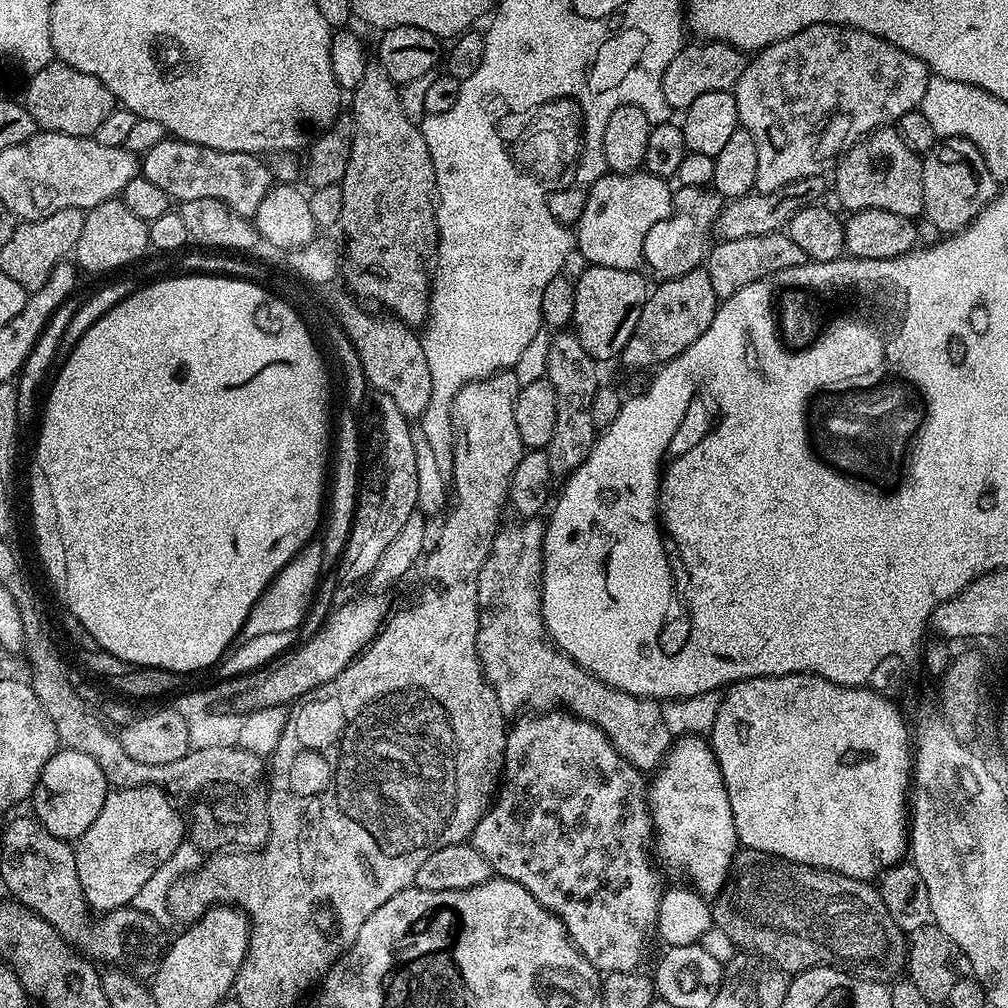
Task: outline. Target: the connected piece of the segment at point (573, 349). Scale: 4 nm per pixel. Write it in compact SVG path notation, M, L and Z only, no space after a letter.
M562 330L553 335L545 374L558 398L554 436L546 449L553 477L567 477L586 460L595 444L598 429L591 417L591 403L600 387L598 368L598 362L586 352L575 333Z

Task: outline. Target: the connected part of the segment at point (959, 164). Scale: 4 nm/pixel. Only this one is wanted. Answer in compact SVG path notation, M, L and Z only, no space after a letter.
M957 136L937 139L935 146L923 153L922 163L923 215L942 234L961 232L996 196L998 181L990 174L990 166L986 166L986 158L982 158L978 146L969 140Z

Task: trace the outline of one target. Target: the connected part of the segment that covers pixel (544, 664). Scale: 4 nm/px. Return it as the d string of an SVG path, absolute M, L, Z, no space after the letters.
M524 518L521 519L519 522L520 524L512 524L509 526L504 526L501 527L500 531L496 533L496 537L494 538L494 546L490 550L490 554L486 558L486 562L482 566L482 570L478 574L478 598L476 601L478 602L478 606L480 607L480 629L478 630L478 634L476 635L476 649L478 650L478 658L480 659L480 665L482 666L482 670L484 671L484 676L485 678L490 682L490 686L494 690L494 694L498 698L498 702L502 706L502 710L504 711L505 714L512 714L512 712L519 713L521 710L519 708L524 708L527 706L528 703L531 702L533 704L533 709L536 710L556 710L556 709L564 709L572 713L574 716L580 716L582 719L584 719L586 722L590 722L594 726L598 726L598 730L602 730L603 732L606 733L606 735L610 738L610 742L614 745L614 747L618 750L618 754L622 754L622 758L626 758L628 762L633 764L635 768L639 768L641 772L645 774L652 774L655 773L656 769L659 768L660 764L664 760L664 755L668 753L668 749L671 748L672 742L673 742L673 737L670 734L670 730L666 730L666 722L662 722L662 710L660 709L660 704L657 703L655 700L648 700L645 696L631 696L630 694L626 694L622 690L618 690L614 686L610 686L606 682L602 682L595 676L594 674L590 674L583 668L582 666L578 666L578 662L574 662L565 654L565 652L560 651L559 648L556 647L555 644L553 644L552 640L548 636L548 632L546 629L544 629L544 619L542 618L542 570L544 569L544 524L541 523L539 519L536 518Z

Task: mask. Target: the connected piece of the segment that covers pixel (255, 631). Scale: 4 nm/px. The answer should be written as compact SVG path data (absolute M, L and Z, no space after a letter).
M313 538L268 583L268 589L261 594L258 602L254 602L246 622L242 622L242 630L236 635L235 643L242 645L250 642L250 638L262 638L266 634L295 633L303 624L305 616L308 615L309 607L313 602L318 585L322 579L322 573L325 571L324 567L326 567L324 545L319 539Z

